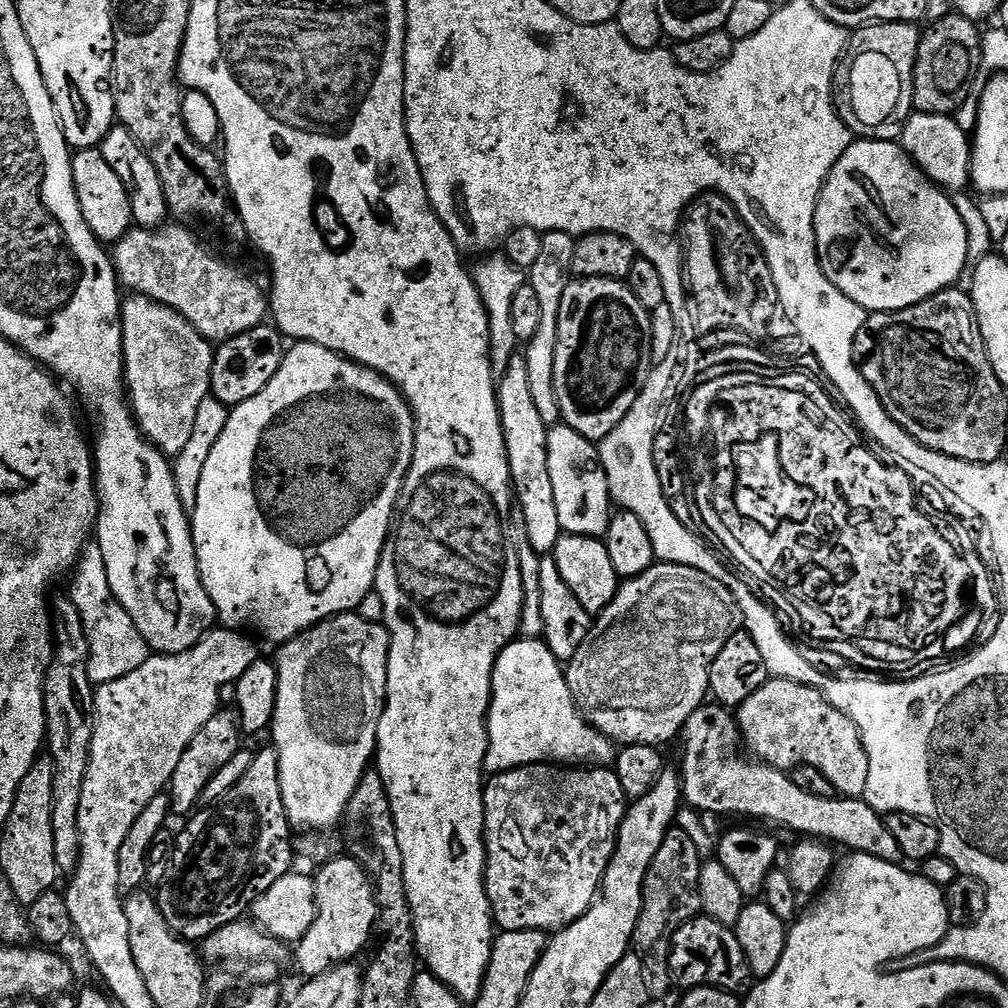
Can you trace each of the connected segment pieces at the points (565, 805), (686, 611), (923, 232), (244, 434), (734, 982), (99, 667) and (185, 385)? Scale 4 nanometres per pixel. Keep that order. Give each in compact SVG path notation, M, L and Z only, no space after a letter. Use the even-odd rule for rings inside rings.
M545 762L528 764L524 768L511 768L509 772L495 773L484 785L484 885L492 907L495 927L506 932L538 930L545 934L552 934L582 918L582 914L586 914L586 910L592 908L600 885L604 883L604 875L616 849L616 835L625 811L626 797L622 790L622 782L618 782L616 773L611 767L557 766L551 762Z
M657 562L651 568L646 569L641 576L625 579L617 587L616 596L610 602L610 606L606 606L606 610L595 617L592 629L588 631L586 642L582 642L578 654L574 654L574 658L567 661L566 664L570 694L576 699L576 706L580 709L584 719L609 740L619 742L621 745L655 744L664 746L667 740L672 740L675 736L677 739L683 733L684 723L690 718L690 714L694 714L705 703L704 695L707 697L710 692L708 667L712 665L714 658L718 658L718 650L722 650L722 646L726 646L726 642L730 642L730 638L735 632L741 631L741 628L740 607L736 604L734 594L730 594L730 590L721 580L710 578L710 574L702 574L702 570L690 566Z
M857 139L838 158L834 170L828 175L828 180L824 183L824 188L820 191L820 201L816 204L816 213L814 214L814 230L816 231L816 253L820 259L822 270L846 298L858 302L865 313L873 312L897 312L906 310L934 294L946 291L947 288L955 285L956 279L962 273L962 268L967 262L967 230L962 218L959 217L958 210L953 204L953 197L945 189L937 188L924 172L904 151L899 143L891 140L865 140Z
M307 342L293 343L291 347L285 351L282 366L278 370L278 374L274 374L274 378L270 378L266 390L254 394L254 398L250 398L246 402L235 405L235 407L229 411L226 430L222 430L222 438L218 438L217 444L214 445L214 450L210 450L210 458L206 458L206 467L202 470L202 482L198 482L197 508L190 513L190 523L192 526L192 537L194 538L194 550L198 558L198 570L202 578L202 586L206 586L206 594L210 594L210 598L216 603L217 621L225 628L243 630L245 633L255 634L261 641L263 641L262 639L273 640L273 645L279 646L286 643L287 640L292 640L299 632L305 632L306 629L312 628L316 624L321 624L322 621L328 620L332 616L338 616L345 612L359 609L359 604L367 598L368 592L370 596L370 593L373 591L380 555L382 554L384 543L394 523L396 499L400 497L404 479L410 470L410 462L414 458L415 441L416 420L412 417L412 408L404 401L403 394L396 389L395 384L391 384L385 376L379 376L374 370L364 368L361 364L356 364L352 360L347 360L345 356L340 356L337 352L326 350L326 346L318 346L317 344L309 344Z
M700 914L694 920L687 920L677 928L668 950L668 970L673 981L681 984L681 989L722 988L740 990L750 980L748 963L738 946L735 931L729 925L719 924L709 916ZM748 980L748 981L747 981Z
M95 542L85 544L80 551L71 580L72 604L80 615L79 627L88 639L88 677L92 685L99 686L126 678L126 674L134 674L134 670L148 660L150 649L146 638L138 634L134 618L126 614L114 590L110 590L110 578L106 578L106 558L102 558L102 550Z
M139 294L127 297L120 321L124 324L124 379L132 415L144 439L174 458L186 450L198 405L212 391L213 345L182 314Z

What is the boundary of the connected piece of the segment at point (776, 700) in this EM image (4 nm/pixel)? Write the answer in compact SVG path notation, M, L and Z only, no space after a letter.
M770 678L741 702L734 719L743 747L760 763L778 769L809 764L830 780L841 797L863 797L870 762L860 732L853 720L830 706L823 692L793 680Z

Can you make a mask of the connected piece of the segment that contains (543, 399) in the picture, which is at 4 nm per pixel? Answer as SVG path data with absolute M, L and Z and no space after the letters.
M546 232L542 235L542 254L534 261L530 270L530 282L534 286L534 294L538 294L538 303L542 309L542 319L538 325L538 334L527 341L522 355L526 362L526 370L530 378L530 394L541 416L542 422L549 426L561 423L560 407L554 390L554 354L558 346L558 310L562 306L562 294L566 294L573 279L572 263L574 262L574 246L577 237L565 232Z

